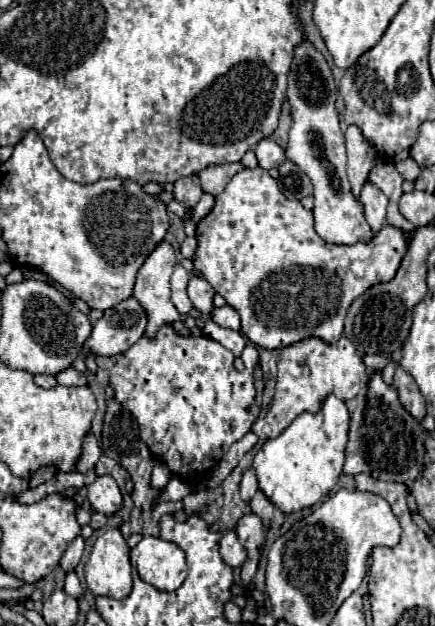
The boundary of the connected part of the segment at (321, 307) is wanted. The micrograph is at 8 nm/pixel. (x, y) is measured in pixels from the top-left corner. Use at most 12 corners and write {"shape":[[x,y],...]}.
{"shape":[[266,169],[196,227],[194,271],[254,345],[342,337],[408,235],[332,245]]}

